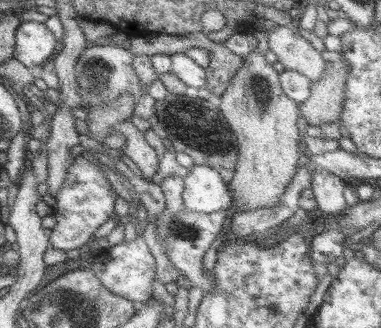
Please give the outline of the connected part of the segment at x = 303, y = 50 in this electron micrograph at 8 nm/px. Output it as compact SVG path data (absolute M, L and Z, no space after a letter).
M277 25L275 29L268 31L267 34L268 45L270 46L269 51L276 55L277 61L284 66L284 70L300 73L311 83L322 78L322 74L324 74L324 59L321 52L316 51L306 39L299 35L298 31Z

